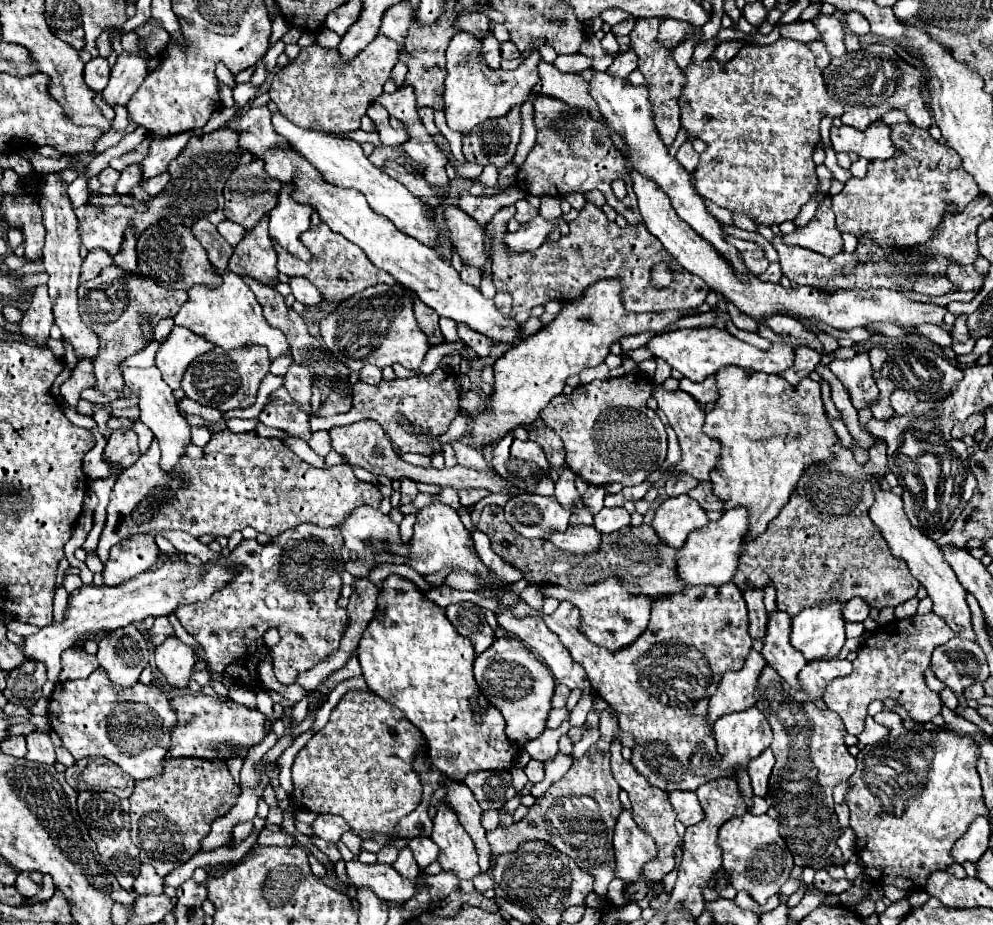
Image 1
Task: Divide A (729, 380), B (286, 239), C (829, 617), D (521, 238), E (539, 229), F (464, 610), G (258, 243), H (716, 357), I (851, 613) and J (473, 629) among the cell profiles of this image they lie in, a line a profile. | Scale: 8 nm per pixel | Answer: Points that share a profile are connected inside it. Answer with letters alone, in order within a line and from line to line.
A
B
C
D E
F J
G
H
I

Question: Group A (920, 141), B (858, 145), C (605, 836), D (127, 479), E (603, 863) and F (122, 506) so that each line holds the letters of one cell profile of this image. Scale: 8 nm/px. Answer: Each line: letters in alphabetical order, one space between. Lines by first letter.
A
B
C E
D F

